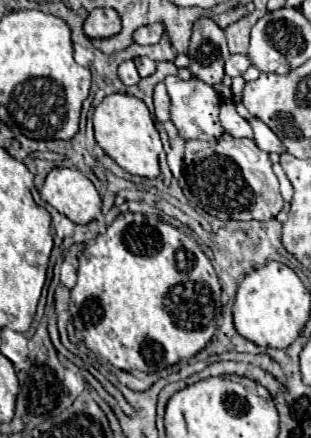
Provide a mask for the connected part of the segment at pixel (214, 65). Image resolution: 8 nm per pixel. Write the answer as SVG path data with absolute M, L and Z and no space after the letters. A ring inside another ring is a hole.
M201 17L193 25L191 45L189 45L189 69L193 75L209 85L221 83L225 71L225 59L229 59L229 47L225 31L211 19Z

